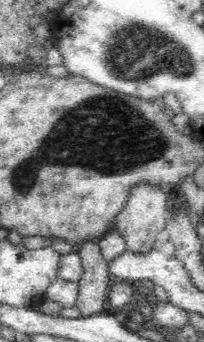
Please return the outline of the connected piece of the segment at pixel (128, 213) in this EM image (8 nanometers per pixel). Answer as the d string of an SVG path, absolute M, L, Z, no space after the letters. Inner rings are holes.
M140 185L132 191L132 196L126 207L114 220L115 230L122 237L124 250L136 257L145 257L152 249L156 248L158 234L164 230L169 214L169 189L160 186Z

